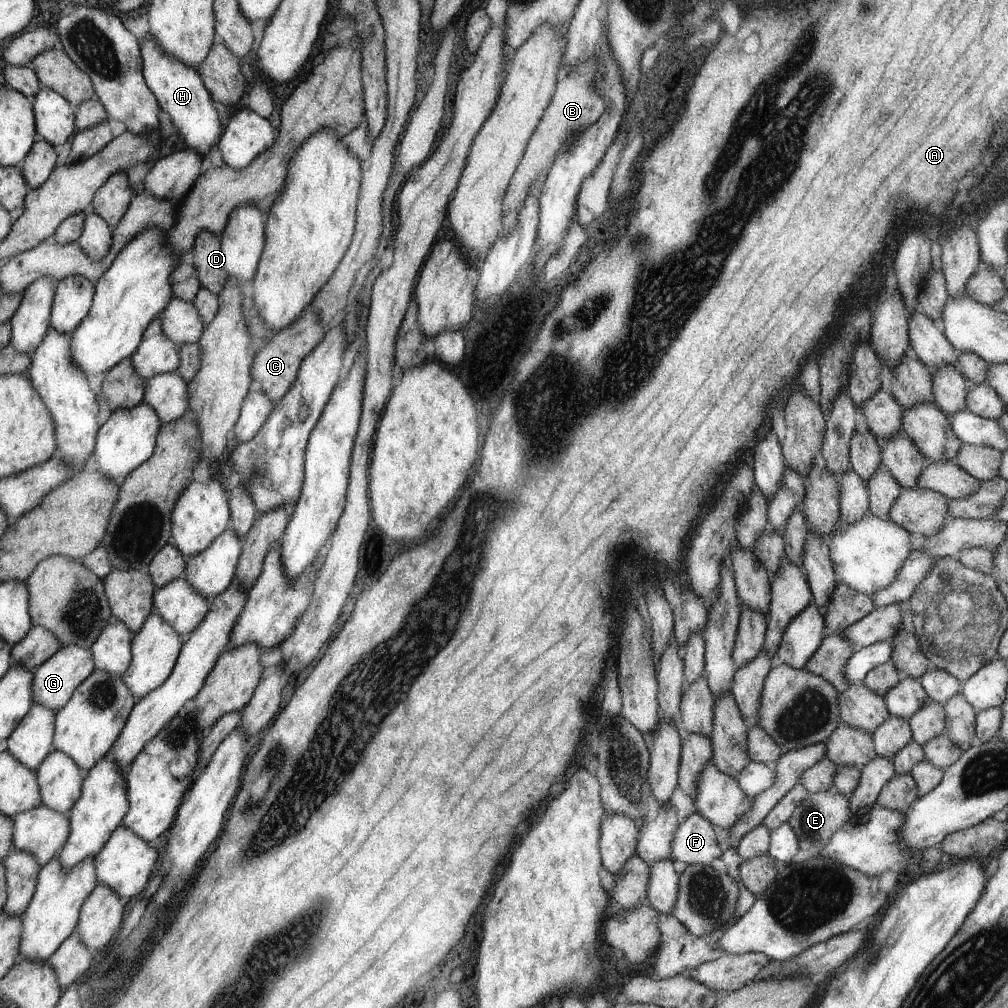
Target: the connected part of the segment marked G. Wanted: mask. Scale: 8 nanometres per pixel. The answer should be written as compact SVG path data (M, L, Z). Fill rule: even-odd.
M61 647L46 662L32 670L32 700L34 704L42 704L46 708L60 711L71 701L71 697L78 690L79 685L84 683L84 680L87 680L95 670L94 657L89 648Z

